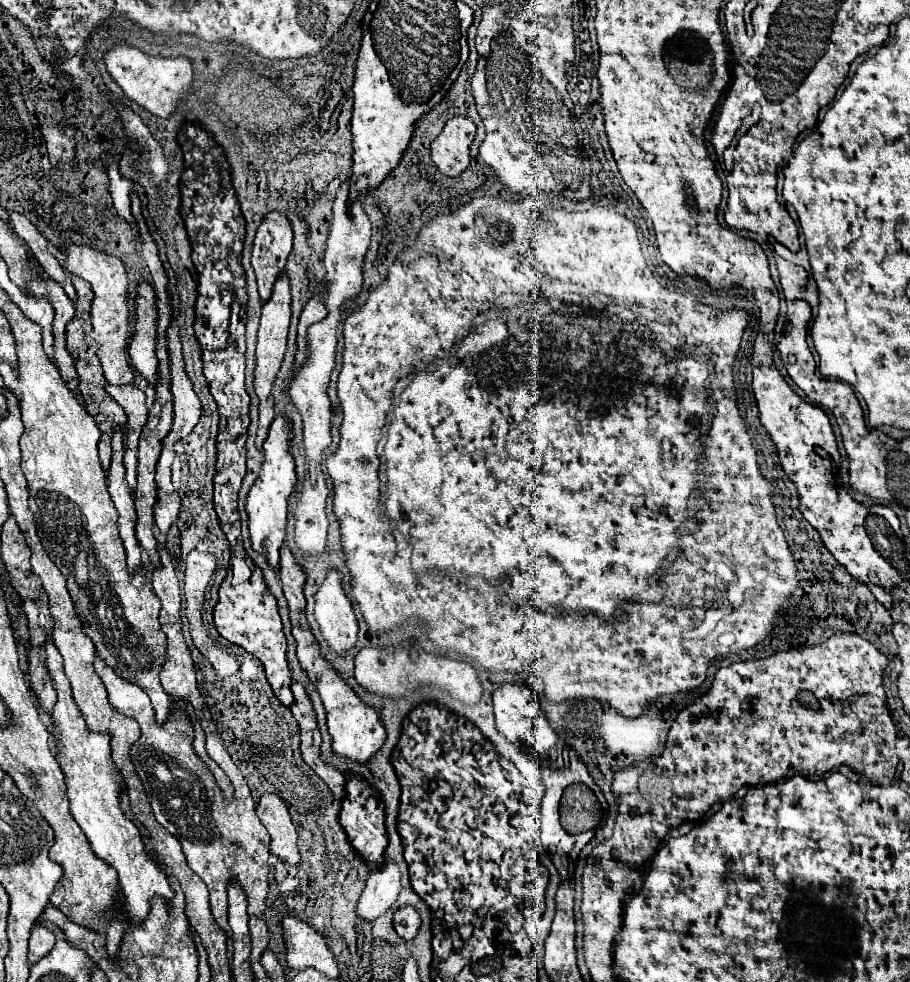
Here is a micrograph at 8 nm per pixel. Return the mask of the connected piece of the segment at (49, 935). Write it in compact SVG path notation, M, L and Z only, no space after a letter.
M37 924L37 928L31 930L29 938L29 964L39 962L43 956L51 952L53 946L55 946L55 934Z

